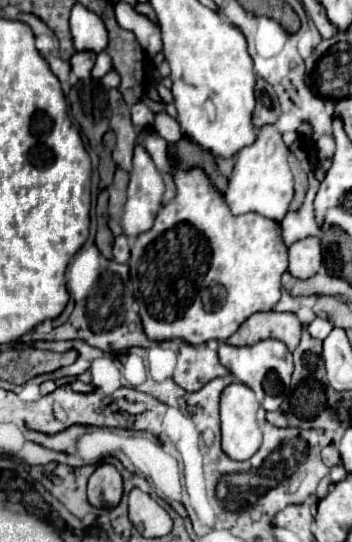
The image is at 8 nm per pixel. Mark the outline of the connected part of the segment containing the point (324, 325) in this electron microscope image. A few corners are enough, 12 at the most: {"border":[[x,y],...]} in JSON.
{"border":[[325,318],[309,324],[313,338],[327,338],[335,326]]}

